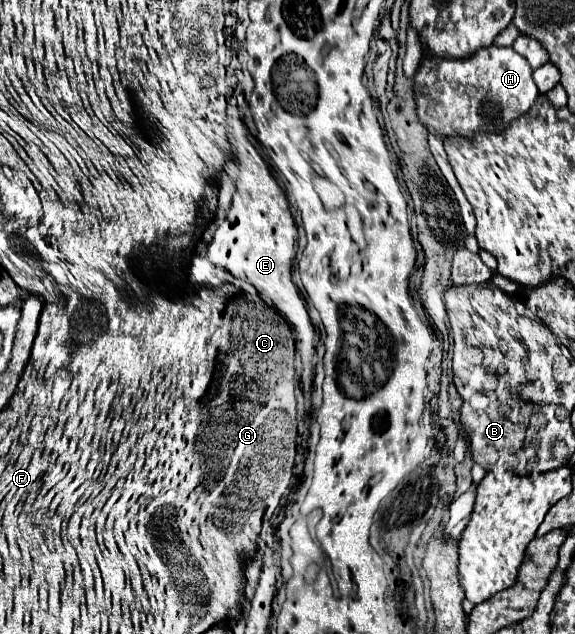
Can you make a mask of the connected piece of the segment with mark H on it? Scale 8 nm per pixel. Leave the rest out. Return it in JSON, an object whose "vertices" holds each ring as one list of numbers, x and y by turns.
{"vertices":[[495,44,481,48,463,60,421,58,413,76,413,92,419,122,443,140,473,140,475,134,501,134,513,120,523,116,539,96,529,62,513,48]]}

